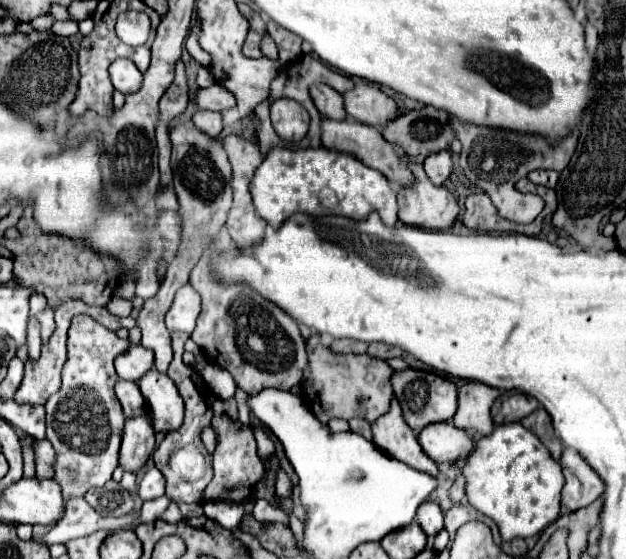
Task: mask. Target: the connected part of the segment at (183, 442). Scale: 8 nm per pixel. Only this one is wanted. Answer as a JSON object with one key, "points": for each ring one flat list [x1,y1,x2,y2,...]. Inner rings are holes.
{"points":[[174,331,172,333,172,351,174,351,174,359,170,363,168,369,168,377,176,383,184,403,186,403,186,419,184,425,172,433,168,433,164,437,164,441,160,443,160,447,154,451,154,463,156,467,162,471,162,475,166,477,166,495,178,501,186,501,186,503,200,503,204,499,204,489,212,479,212,465,208,463,208,455,206,449,202,447,200,441,200,431,204,425,210,425,212,419,212,411,208,407,206,397,202,395,202,379,200,373,188,365,182,363,182,353,184,353,184,343,186,343,188,335]]}

